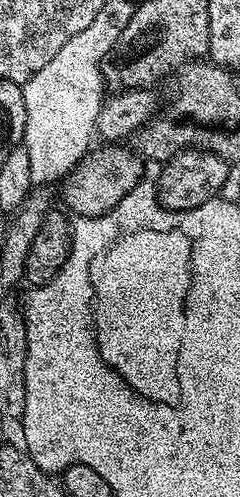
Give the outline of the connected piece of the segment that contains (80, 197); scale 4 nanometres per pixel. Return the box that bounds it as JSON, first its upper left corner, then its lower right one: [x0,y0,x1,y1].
[63,143,145,217]

